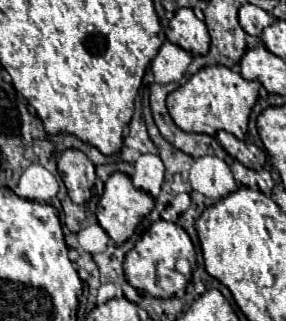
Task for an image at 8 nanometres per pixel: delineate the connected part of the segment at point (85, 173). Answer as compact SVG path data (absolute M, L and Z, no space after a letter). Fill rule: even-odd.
M65 150L57 160L63 184L75 204L85 204L93 196L95 166L81 150Z

